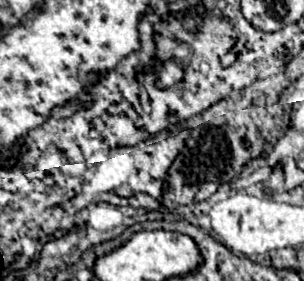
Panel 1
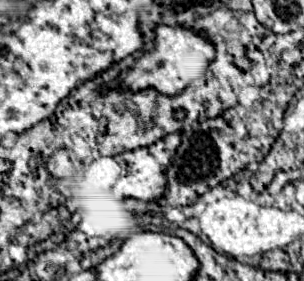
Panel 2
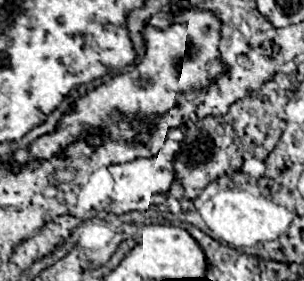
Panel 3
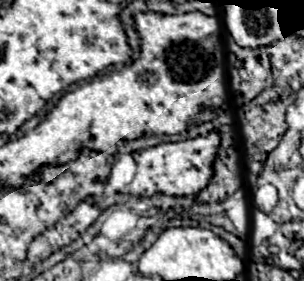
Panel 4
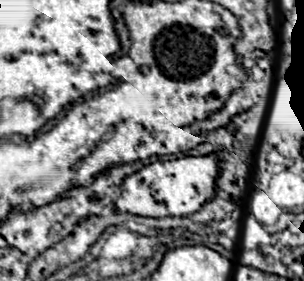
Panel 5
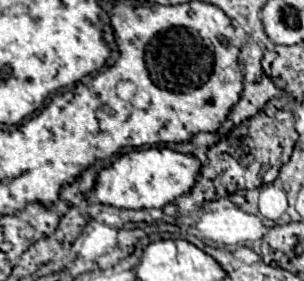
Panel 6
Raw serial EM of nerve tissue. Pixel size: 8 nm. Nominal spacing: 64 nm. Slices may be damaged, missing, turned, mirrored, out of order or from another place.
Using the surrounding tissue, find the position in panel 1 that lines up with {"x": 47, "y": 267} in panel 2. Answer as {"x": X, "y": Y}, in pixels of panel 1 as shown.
{"x": 58, "y": 265}

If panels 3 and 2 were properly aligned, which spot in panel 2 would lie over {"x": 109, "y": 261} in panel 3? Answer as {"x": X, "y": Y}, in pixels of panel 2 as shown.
{"x": 110, "y": 252}

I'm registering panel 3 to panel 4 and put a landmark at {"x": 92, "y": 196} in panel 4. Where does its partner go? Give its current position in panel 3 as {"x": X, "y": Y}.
{"x": 68, "y": 213}

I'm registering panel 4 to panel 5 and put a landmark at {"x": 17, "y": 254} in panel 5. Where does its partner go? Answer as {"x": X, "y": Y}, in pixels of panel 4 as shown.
{"x": 19, "y": 239}

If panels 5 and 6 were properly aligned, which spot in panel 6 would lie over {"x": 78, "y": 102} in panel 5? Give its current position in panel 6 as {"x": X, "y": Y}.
{"x": 58, "y": 93}

